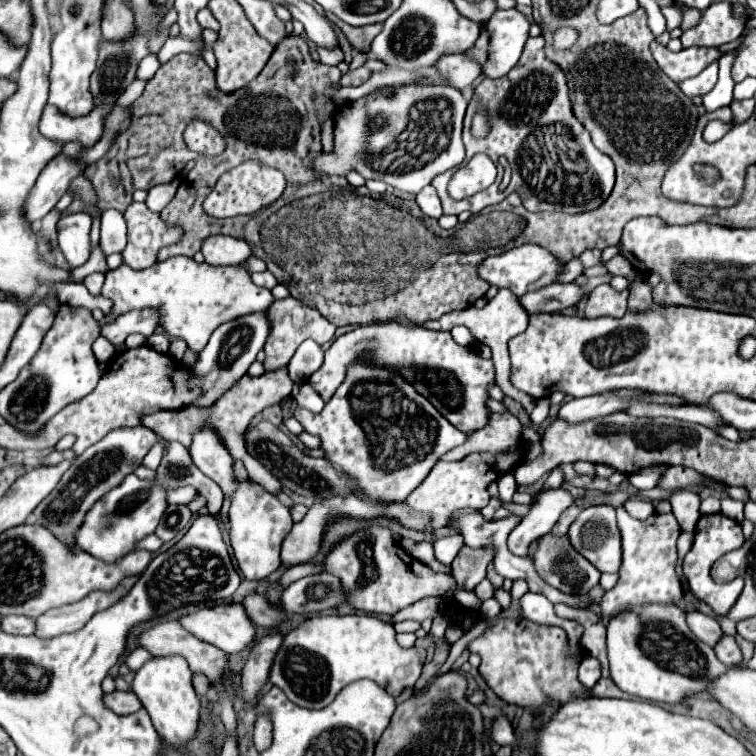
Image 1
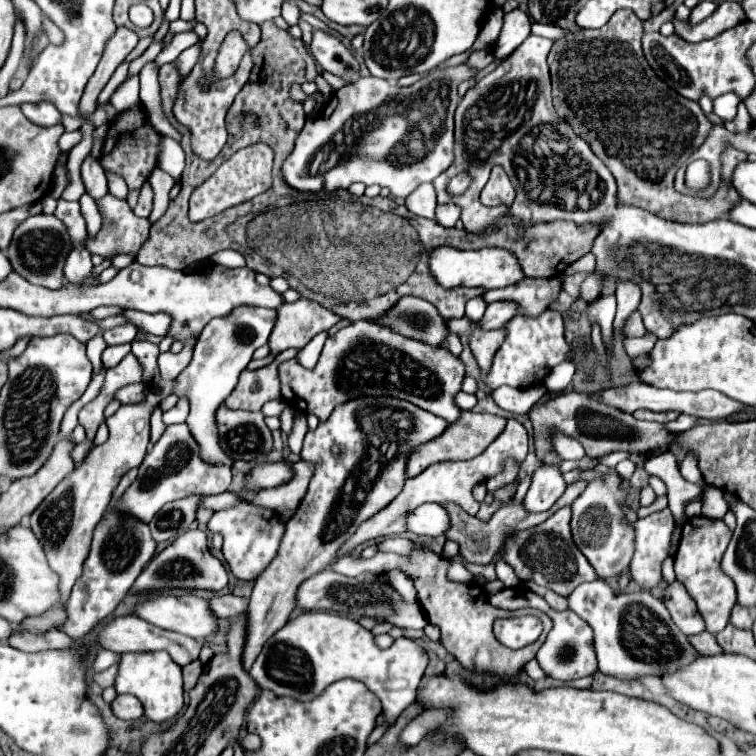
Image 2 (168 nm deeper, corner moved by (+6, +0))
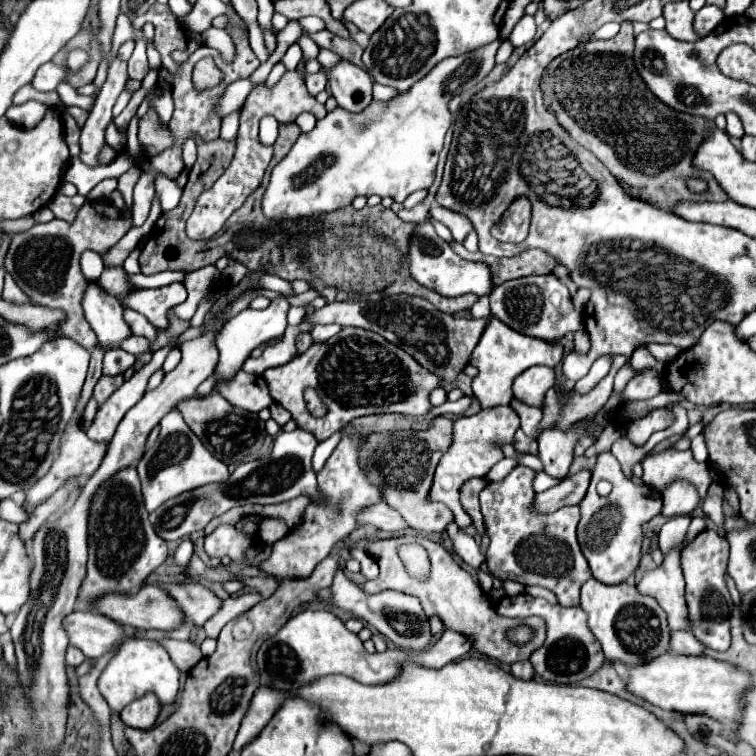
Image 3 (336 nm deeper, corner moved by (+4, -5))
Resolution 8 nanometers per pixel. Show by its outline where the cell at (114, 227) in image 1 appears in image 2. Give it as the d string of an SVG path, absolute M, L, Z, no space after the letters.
M90 154L82 162L82 180L84 180L86 192L92 198L102 198L104 194L108 194L108 184L106 184L104 168L100 166L98 158L94 158Z

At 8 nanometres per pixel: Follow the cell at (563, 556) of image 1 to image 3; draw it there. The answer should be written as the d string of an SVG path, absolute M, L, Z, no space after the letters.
M516 467L504 481L488 483L480 493L482 515L490 533L486 563L492 577L516 579L522 585L540 585L550 589L560 605L576 607L580 603L580 587L592 577L586 557L576 541L576 525L580 519L578 507L562 507L552 515L538 515L530 509L534 471Z

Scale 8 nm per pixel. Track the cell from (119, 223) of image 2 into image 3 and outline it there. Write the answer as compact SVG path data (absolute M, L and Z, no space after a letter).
M86 201L74 223L66 223L62 219L52 219L48 223L36 223L28 231L12 235L4 269L14 277L18 287L38 305L46 305L52 309L66 311L66 321L58 323L60 335L70 337L86 349L92 349L96 341L96 333L88 325L82 313L82 271L80 271L80 255L90 249L96 253L106 253L112 245L116 245L132 227L130 211L116 209L110 201Z

